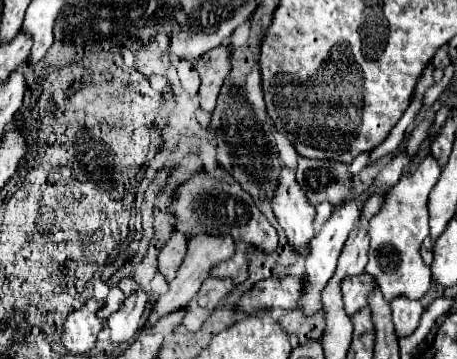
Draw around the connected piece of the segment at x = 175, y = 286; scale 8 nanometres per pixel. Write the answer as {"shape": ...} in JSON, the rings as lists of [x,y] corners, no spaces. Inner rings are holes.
{"shape":[[[195,235],[195,237],[191,237],[191,239],[189,239],[187,257],[185,257],[183,265],[179,267],[179,273],[177,273],[177,277],[169,283],[169,291],[157,299],[157,303],[155,303],[155,307],[153,307],[153,315],[149,317],[147,325],[151,325],[151,323],[157,321],[159,317],[163,317],[163,315],[167,315],[167,313],[171,313],[171,311],[175,311],[175,309],[185,307],[185,305],[191,301],[191,297],[195,297],[195,293],[199,291],[201,283],[211,275],[211,269],[213,269],[217,263],[229,259],[229,257],[233,255],[233,251],[235,251],[235,241],[233,241],[233,237],[227,237],[227,235],[219,235],[219,237],[213,237],[213,235]]]}

